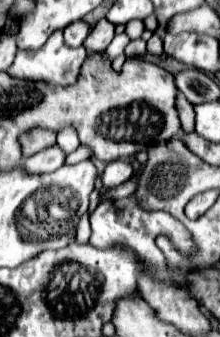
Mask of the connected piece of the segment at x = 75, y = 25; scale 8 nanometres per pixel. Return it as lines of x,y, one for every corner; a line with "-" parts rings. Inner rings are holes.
78,20
78,22
72,22
70,26
64,28
64,42
70,48
78,48
78,46
84,44
88,34
90,34
90,26
86,22

